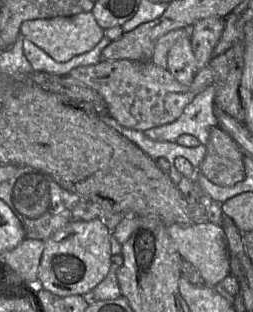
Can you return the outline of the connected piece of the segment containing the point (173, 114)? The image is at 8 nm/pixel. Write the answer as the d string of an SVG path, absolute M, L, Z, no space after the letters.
M225 53L214 57L209 65L197 71L190 85L180 84L167 69L151 61L100 61L94 65L74 68L68 74L96 91L106 103L108 115L119 125L140 132L176 121L196 95L208 86L225 81L227 75L228 60Z

